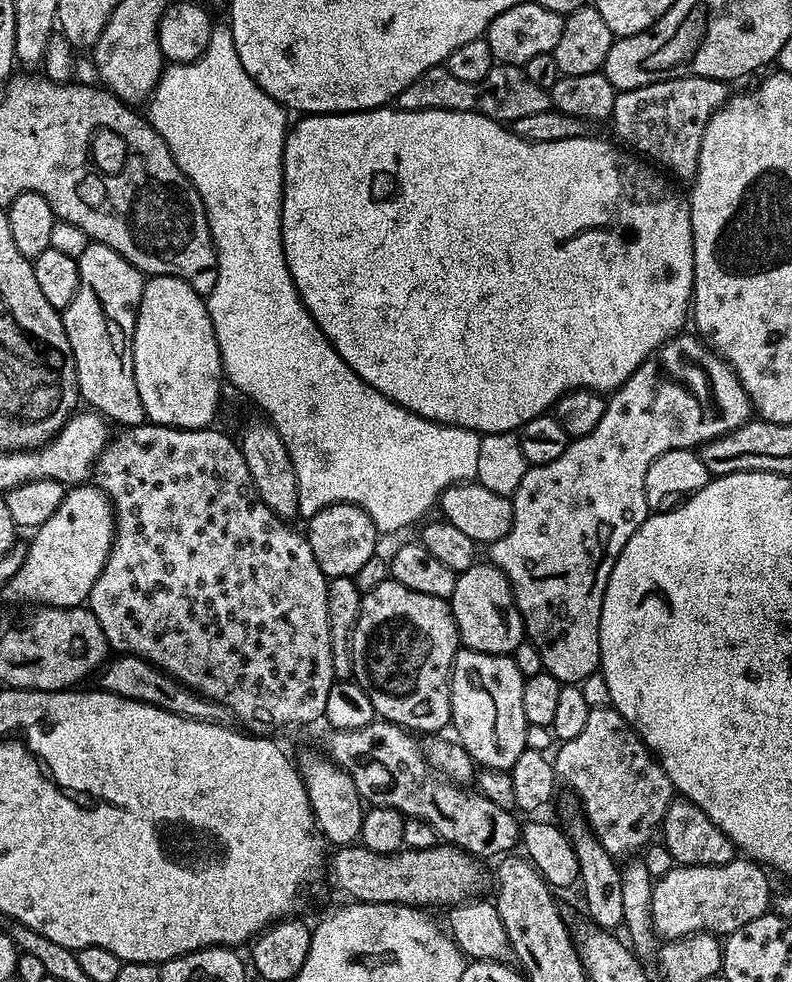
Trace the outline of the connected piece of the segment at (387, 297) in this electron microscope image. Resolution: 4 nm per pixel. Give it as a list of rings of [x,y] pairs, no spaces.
[[[395,106],[373,108],[367,112],[325,112],[323,114],[304,114],[300,120],[288,129],[288,137],[284,143],[284,197],[282,198],[282,242],[286,254],[286,266],[290,270],[290,278],[306,306],[306,310],[314,318],[314,322],[322,330],[322,334],[334,346],[334,350],[374,390],[380,391],[386,398],[398,406],[430,419],[438,424],[468,428],[479,434],[489,432],[516,432],[526,422],[545,415],[556,401],[566,392],[575,388],[585,388],[588,392],[611,394],[622,387],[642,366],[647,356],[658,351],[667,340],[681,331],[680,328],[690,316],[692,303],[692,283],[694,282],[694,242],[692,241],[692,209],[689,201],[684,200],[663,180],[655,167],[649,166],[643,159],[629,154],[623,147],[615,143],[607,144],[604,140],[595,140],[591,134],[578,138],[559,140],[558,142],[526,142],[518,138],[511,127],[499,120],[492,120],[477,112],[455,112],[454,110],[422,110],[421,112],[402,112]]]

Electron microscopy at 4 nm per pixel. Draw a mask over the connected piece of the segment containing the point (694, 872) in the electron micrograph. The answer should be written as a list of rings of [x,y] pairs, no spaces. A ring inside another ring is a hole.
[[[747,858],[722,866],[673,866],[652,886],[652,921],[657,937],[677,940],[695,932],[711,932],[727,938],[734,930],[742,930],[746,922],[754,922],[769,911],[774,891],[768,885],[767,874],[757,861]]]

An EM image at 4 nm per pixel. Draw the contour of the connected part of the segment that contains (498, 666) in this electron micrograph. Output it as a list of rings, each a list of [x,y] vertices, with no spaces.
[[[461,647],[452,663],[452,723],[456,728],[455,739],[472,755],[473,761],[481,769],[509,771],[514,762],[518,762],[518,754],[526,747],[526,730],[529,722],[522,711],[522,686],[525,676],[518,670],[515,659],[511,655],[482,654],[478,650]]]

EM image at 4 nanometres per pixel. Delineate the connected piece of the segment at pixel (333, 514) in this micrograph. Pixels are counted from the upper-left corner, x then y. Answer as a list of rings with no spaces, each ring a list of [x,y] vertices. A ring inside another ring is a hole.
[[[331,504],[318,514],[307,517],[306,535],[310,542],[310,550],[314,550],[314,558],[318,558],[318,566],[325,576],[355,577],[358,570],[362,570],[365,562],[370,562],[372,556],[377,555],[376,539],[378,533],[370,514],[366,514],[353,504]]]

